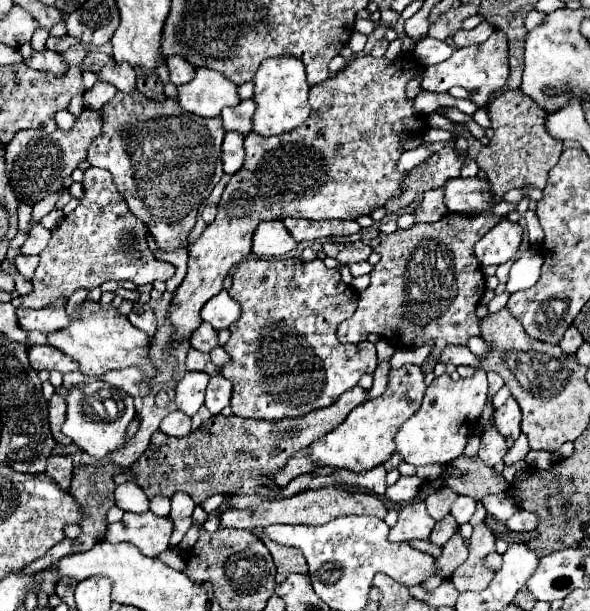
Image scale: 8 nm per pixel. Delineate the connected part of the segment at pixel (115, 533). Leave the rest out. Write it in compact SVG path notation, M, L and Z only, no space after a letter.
M124 513L122 519L124 525L112 523L108 525L108 531L104 541L108 543L122 543L128 541L136 545L146 557L156 557L158 553L168 549L168 541L172 535L172 521L168 517L156 517L154 513Z

